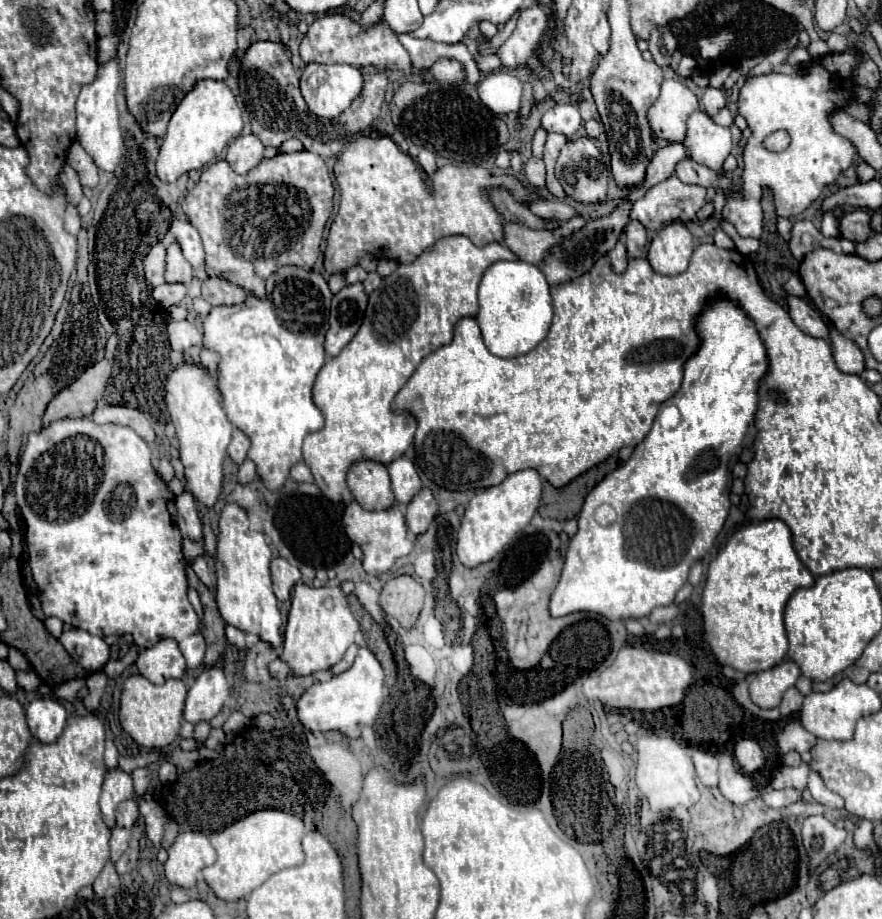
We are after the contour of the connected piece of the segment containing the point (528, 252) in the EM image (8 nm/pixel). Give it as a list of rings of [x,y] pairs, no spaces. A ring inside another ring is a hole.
[[[581,215],[571,217],[569,221],[561,223],[557,231],[527,231],[523,225],[515,223],[503,223],[503,235],[505,235],[505,245],[523,261],[531,263],[541,263],[545,251],[553,247],[555,243],[561,241],[561,237],[567,237],[575,229],[583,227],[585,219]]]

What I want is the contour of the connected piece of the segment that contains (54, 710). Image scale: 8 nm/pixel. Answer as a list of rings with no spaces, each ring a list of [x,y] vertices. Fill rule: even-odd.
[[[45,695],[35,697],[27,707],[29,731],[41,743],[55,741],[65,727],[65,719],[67,719],[67,709],[55,697],[45,697]]]

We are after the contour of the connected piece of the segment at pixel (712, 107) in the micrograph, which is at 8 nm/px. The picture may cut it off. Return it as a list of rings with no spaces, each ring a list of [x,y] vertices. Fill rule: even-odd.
[[[709,85],[709,87],[705,89],[705,95],[703,95],[703,99],[701,99],[701,105],[703,105],[705,113],[713,117],[715,113],[719,113],[719,109],[723,109],[723,107],[727,105],[725,91],[723,91],[723,89],[715,89],[715,87]]]

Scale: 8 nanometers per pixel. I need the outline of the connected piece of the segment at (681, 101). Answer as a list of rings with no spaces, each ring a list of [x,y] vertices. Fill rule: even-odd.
[[[665,79],[661,83],[661,95],[649,107],[647,119],[651,131],[669,143],[683,141],[687,117],[699,109],[695,93],[677,79]]]

